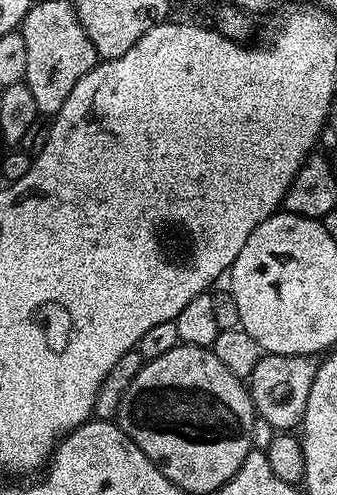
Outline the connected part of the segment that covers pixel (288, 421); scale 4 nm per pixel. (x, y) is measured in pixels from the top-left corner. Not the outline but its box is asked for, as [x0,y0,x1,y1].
[247,354,318,432]

